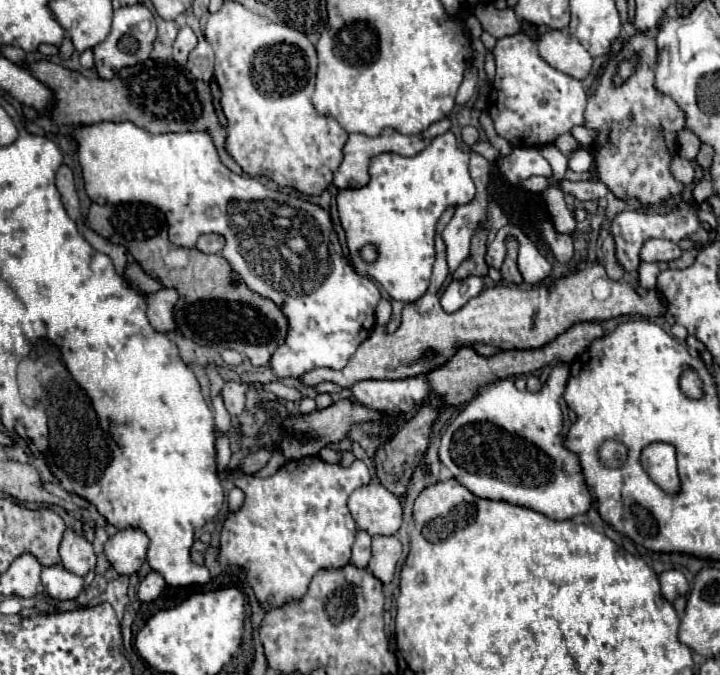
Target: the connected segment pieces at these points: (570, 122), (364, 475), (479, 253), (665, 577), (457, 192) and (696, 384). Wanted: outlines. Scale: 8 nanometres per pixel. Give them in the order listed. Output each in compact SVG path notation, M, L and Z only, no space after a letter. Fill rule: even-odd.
M515 33L509 37L503 37L493 47L497 73L493 79L491 89L495 89L489 95L489 115L495 123L495 131L505 137L515 147L533 147L533 145L549 145L553 143L561 133L569 133L573 125L583 123L583 109L587 103L587 95L583 91L581 81L553 69L547 65L537 51L535 41L531 41L525 33Z
M303 457L299 461L285 463L275 475L259 479L253 475L239 475L233 485L243 491L245 501L241 509L229 513L221 531L221 563L233 563L247 571L247 579L265 611L279 607L291 599L299 599L307 593L311 577L319 569L339 569L349 563L351 547L355 541L357 523L347 507L349 495L371 481L369 469L363 461L355 461L351 467L341 467L323 461L321 457Z
M477 231L473 241L471 241L471 255L467 261L463 261L459 265L459 269L455 271L453 279L459 281L459 279L465 279L469 275L487 275L489 267L485 263L485 239L487 239L487 231Z
M663 571L659 575L659 581L661 581L663 597L671 603L675 601L675 597L689 593L689 583L681 571Z
M451 131L435 137L431 145L413 157L381 153L371 159L369 185L339 191L337 195L339 219L357 273L375 279L397 301L417 301L429 287L431 267L435 263L435 225L439 217L447 207L465 205L475 197L467 163L469 153L457 147ZM367 243L379 247L375 263L365 263L359 257L359 249Z
M685 367L685 371L681 373L679 387L681 387L681 391L683 391L689 399L701 399L701 397L703 397L701 379L699 379L699 375L697 375L691 367Z

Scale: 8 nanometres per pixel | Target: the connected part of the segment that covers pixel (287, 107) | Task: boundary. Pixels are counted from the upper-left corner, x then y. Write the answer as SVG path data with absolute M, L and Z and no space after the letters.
M223 1L223 7L207 19L205 39L215 51L213 77L221 89L221 107L227 117L229 131L225 149L235 159L235 163L239 163L241 169L251 177L265 175L277 185L295 187L305 195L319 195L323 189L327 189L331 185L333 173L341 165L343 147L349 139L349 133L339 127L335 119L321 117L311 105L317 53L307 35L289 25L273 23L267 17L247 11L237 1Z

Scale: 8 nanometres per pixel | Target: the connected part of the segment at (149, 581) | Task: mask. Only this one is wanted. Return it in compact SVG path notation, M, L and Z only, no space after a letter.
M151 571L139 585L139 591L137 591L137 597L139 601L153 601L159 597L161 589L165 587L165 579L157 573L157 571Z

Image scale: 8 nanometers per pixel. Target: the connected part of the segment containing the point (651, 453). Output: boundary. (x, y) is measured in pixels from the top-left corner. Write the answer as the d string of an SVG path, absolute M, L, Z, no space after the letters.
M651 443L641 451L643 469L655 483L669 495L677 495L681 489L675 447L669 443Z

